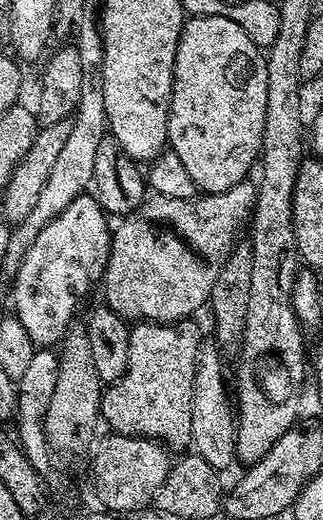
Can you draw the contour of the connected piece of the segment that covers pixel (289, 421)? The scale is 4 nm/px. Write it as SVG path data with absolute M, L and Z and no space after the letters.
M270 142L262 144L262 178L256 181L258 198L252 214L254 227L248 234L252 251L252 287L237 358L234 451L239 462L256 463L264 459L280 435L294 428L299 420L298 380L306 361L306 345L302 342L304 329L294 311L292 294L294 279L300 271L298 244L294 238L294 188L303 160L304 155L290 145L280 147L274 153Z

